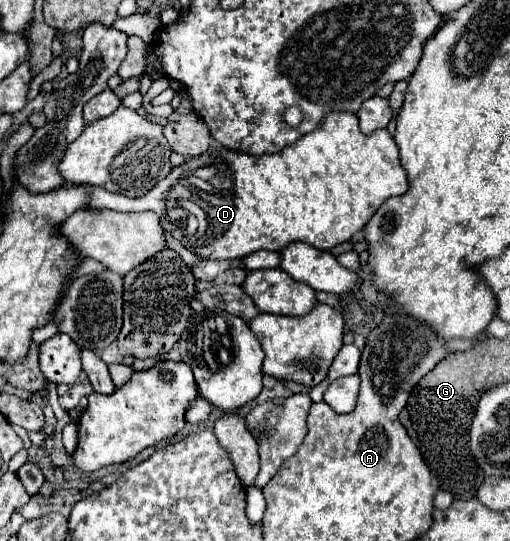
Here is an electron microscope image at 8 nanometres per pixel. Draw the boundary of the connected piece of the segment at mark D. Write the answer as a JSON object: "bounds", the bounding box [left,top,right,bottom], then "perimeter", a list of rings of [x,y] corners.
{"bounds":[90,113,408,259],"perimeter":[[[328,113],[312,133],[300,137],[280,153],[254,157],[212,143],[206,153],[174,167],[156,187],[140,197],[130,199],[120,193],[104,191],[102,187],[92,187],[90,207],[124,213],[150,209],[160,217],[162,227],[192,253],[204,259],[244,259],[260,249],[282,251],[294,241],[308,243],[320,251],[330,251],[360,231],[386,199],[406,191],[408,179],[400,165],[398,147],[392,135],[386,129],[364,135],[358,129],[358,117],[354,113]]]}

